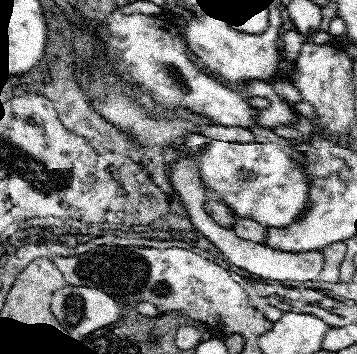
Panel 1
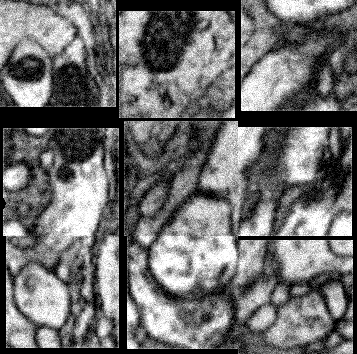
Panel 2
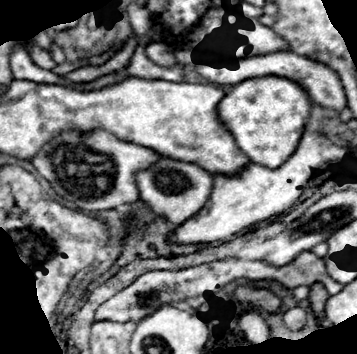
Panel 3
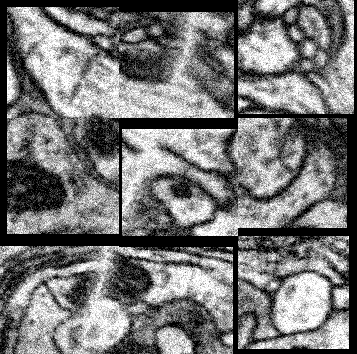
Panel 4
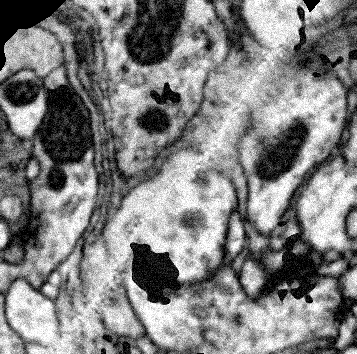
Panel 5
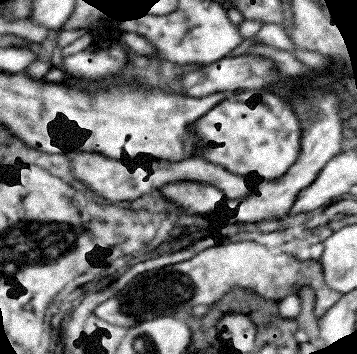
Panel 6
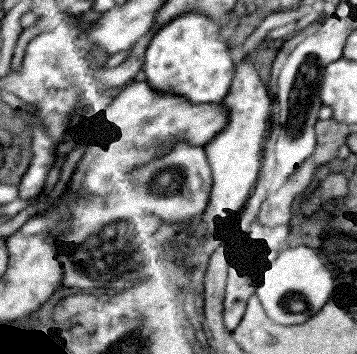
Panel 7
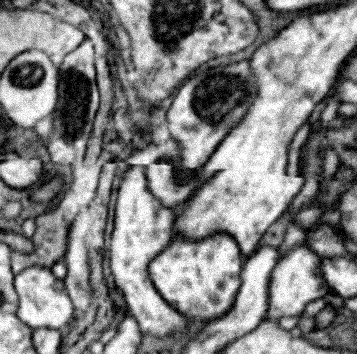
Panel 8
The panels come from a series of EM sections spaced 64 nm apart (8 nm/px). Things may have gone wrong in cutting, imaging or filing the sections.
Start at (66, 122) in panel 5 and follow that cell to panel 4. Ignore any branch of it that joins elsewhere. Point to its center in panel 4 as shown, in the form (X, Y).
(127, 279)

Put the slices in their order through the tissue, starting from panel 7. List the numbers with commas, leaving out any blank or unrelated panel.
7, 3, 8, 4, 6, 2, 1, 5

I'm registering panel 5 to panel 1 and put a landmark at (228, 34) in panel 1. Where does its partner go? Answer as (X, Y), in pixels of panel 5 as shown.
(335, 208)

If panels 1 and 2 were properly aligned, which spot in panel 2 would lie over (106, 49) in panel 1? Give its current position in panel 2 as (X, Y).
(300, 90)

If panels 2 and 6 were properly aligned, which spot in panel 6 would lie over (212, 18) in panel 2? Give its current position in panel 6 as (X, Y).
(8, 211)

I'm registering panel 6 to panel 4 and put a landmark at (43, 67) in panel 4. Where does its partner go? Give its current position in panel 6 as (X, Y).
(2, 112)

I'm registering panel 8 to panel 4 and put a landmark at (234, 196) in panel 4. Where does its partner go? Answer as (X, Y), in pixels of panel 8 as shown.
(170, 227)

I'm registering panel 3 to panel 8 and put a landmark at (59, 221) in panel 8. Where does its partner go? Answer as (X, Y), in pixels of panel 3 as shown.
(280, 269)

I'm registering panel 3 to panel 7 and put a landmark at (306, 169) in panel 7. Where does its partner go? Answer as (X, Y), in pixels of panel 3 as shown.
(265, 274)

